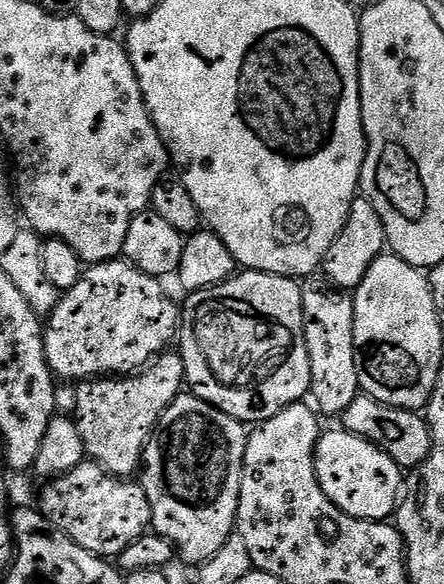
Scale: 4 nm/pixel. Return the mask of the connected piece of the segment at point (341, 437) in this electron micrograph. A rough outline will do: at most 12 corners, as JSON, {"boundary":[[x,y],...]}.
{"boundary":[[323,431],[316,478],[344,514],[389,521],[404,472],[383,448]]}

